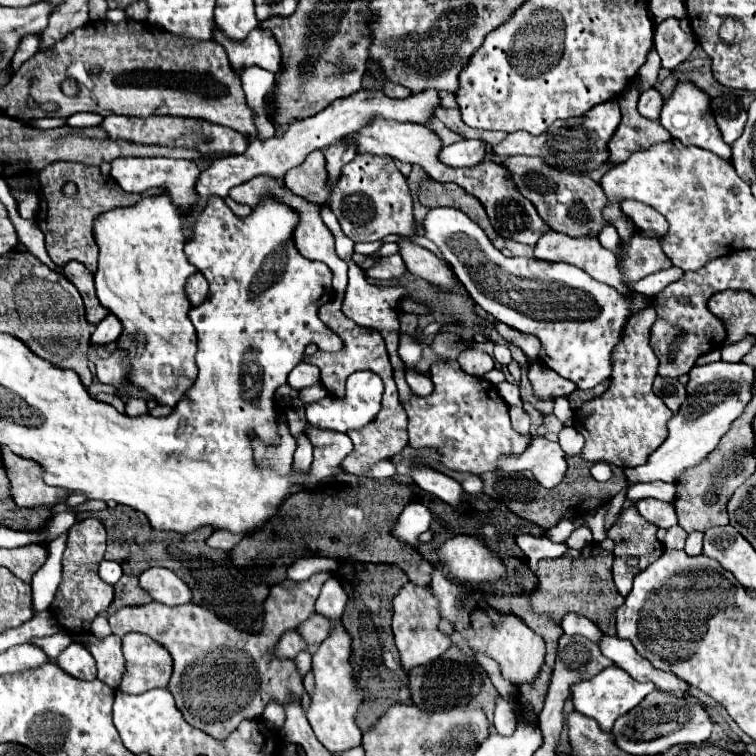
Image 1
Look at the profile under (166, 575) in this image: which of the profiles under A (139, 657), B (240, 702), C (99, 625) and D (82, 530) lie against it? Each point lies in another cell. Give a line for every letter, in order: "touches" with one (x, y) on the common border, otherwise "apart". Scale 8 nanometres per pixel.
A: apart
B: touches (171, 605)
C: apart
D: apart

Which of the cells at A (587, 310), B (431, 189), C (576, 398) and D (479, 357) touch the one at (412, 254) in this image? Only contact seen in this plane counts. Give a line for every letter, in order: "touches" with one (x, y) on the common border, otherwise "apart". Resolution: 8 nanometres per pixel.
A: touches (454, 272)
B: apart
C: apart
D: apart

